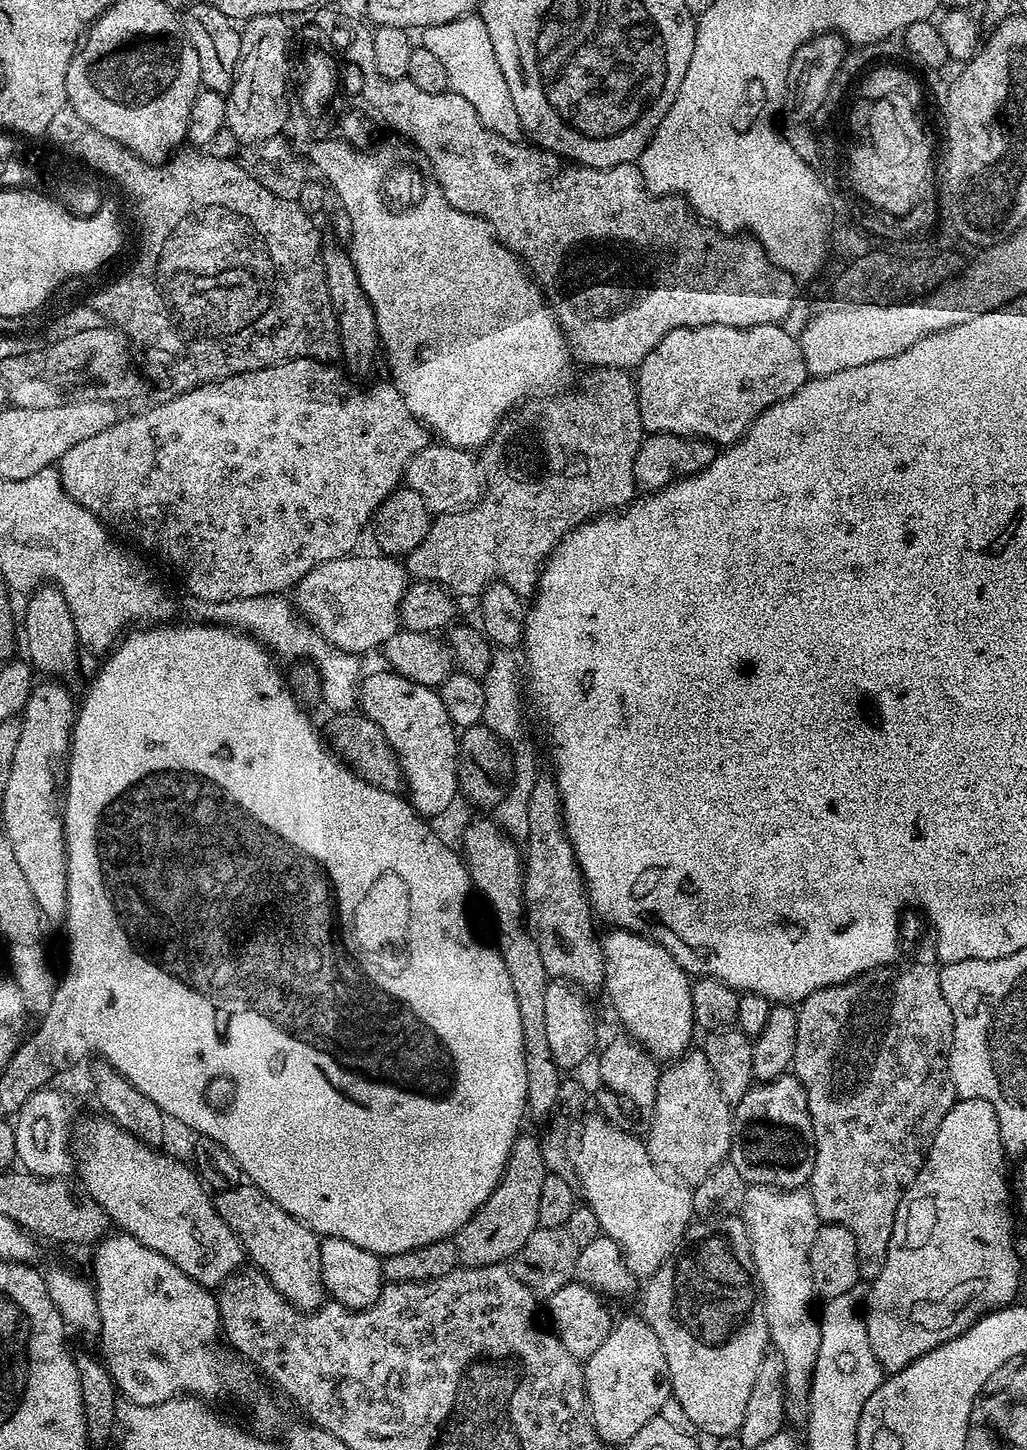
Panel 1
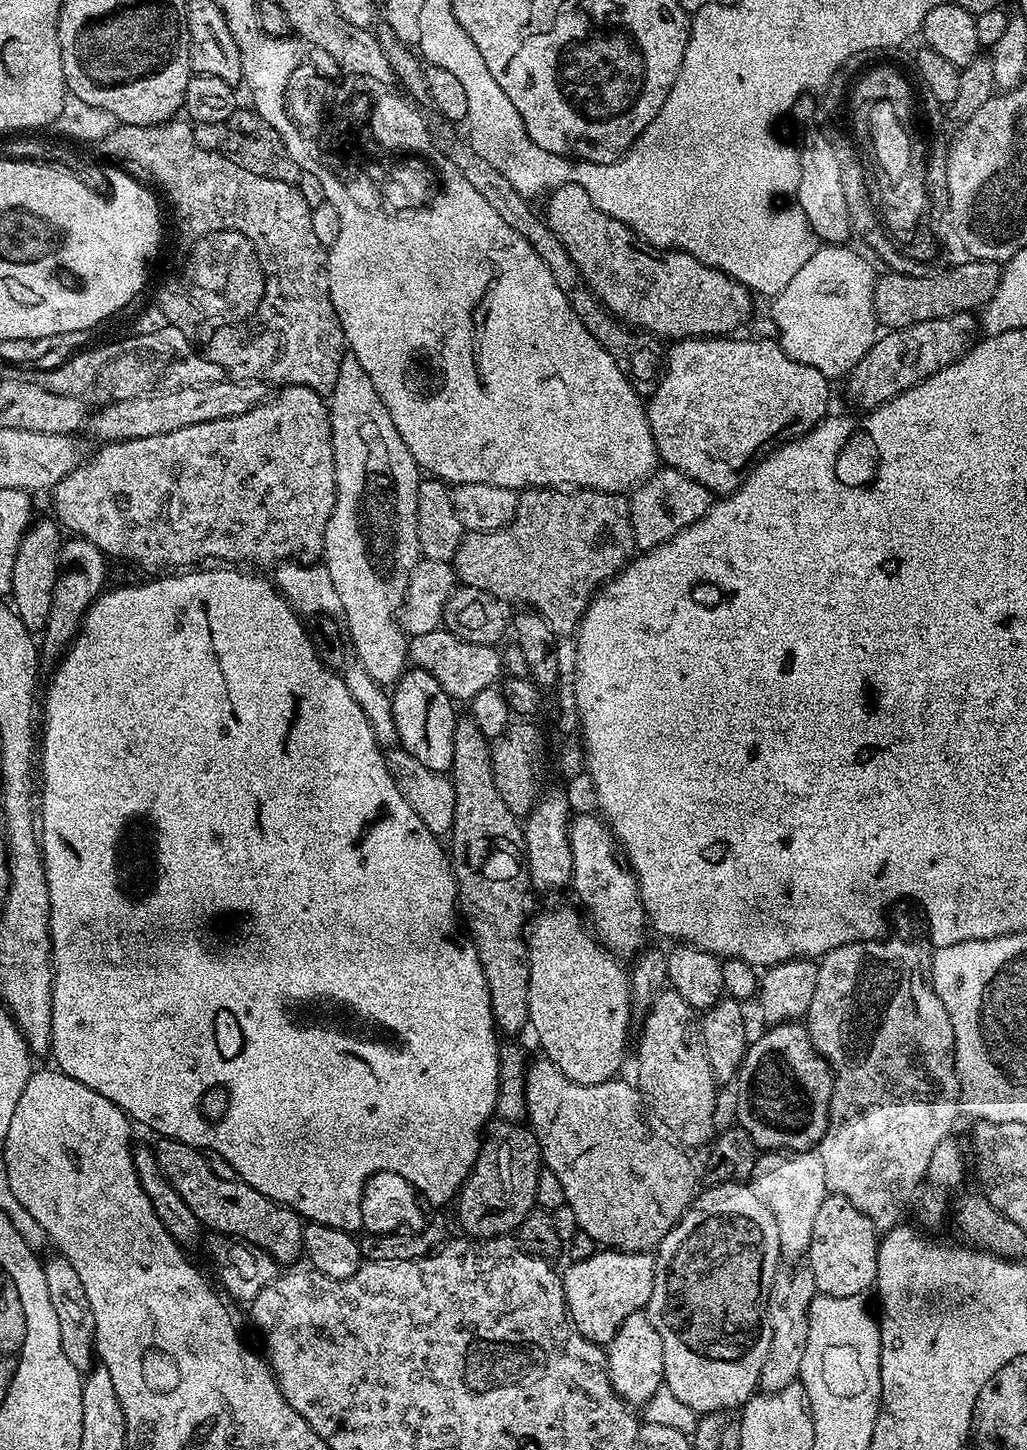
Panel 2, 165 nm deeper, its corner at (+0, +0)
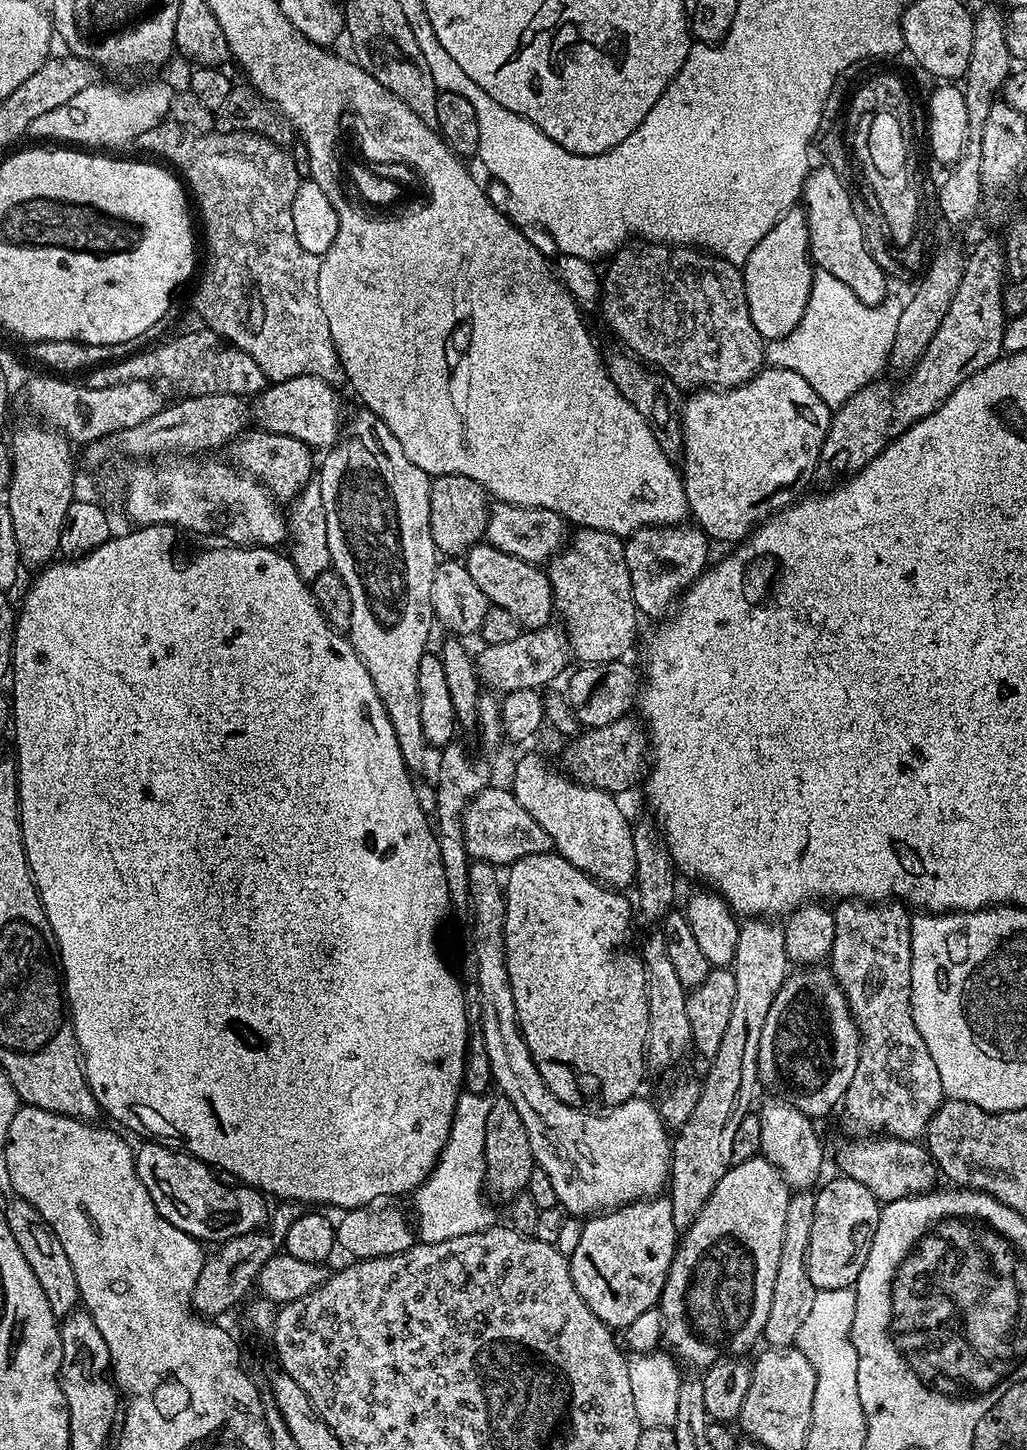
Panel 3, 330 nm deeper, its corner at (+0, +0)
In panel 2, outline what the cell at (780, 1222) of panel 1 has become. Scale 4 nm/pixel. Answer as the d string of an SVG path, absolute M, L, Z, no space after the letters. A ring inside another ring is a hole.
M768 1150L757 1155L750 1177L750 1187L774 1214L781 1241L807 1242L814 1230L814 1217L818 1215L824 1199L830 1195L826 1186L826 1170L822 1170L822 1162L815 1151Z

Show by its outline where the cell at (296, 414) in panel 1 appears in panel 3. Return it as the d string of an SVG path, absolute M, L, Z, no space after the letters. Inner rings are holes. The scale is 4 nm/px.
M245 431L243 435L232 441L230 445L230 451L232 451L231 463L241 472L263 484L277 501L294 501L303 488L313 483L313 449L309 448L307 444L303 444L298 438L290 438L277 432L255 431Z

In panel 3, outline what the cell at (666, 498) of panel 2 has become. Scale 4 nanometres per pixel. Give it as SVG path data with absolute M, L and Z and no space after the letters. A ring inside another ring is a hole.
M692 522L639 528L627 537L624 553L626 566L630 566L632 600L636 603L637 613L641 617L667 617L689 586L709 567L708 547L710 541L707 534Z

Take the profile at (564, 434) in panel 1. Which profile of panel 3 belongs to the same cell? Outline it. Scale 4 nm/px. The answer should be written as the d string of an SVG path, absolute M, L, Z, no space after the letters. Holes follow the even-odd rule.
M580 528L571 533L570 543L546 565L546 573L552 587L555 611L561 616L562 627L568 633L571 655L580 659L581 665L606 665L623 661L636 640L636 603L632 600L630 566L626 566L624 540L606 530Z

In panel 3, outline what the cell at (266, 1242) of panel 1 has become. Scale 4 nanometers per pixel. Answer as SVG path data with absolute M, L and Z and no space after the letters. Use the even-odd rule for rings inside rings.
M147 1143L135 1149L138 1178L142 1178L142 1186L150 1190L150 1198L166 1222L201 1242L233 1240L265 1227L270 1204L256 1189L222 1186L213 1169L197 1156L167 1144Z

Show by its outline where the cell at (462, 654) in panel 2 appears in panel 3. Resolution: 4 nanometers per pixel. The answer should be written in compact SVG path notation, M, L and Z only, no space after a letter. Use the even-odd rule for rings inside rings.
M547 626L532 631L521 631L518 638L511 642L490 644L481 647L479 656L475 657L476 675L480 678L481 685L488 684L500 694L507 694L514 690L543 689L551 679L563 677L564 667L570 661L570 649L568 647L568 633L563 627Z

